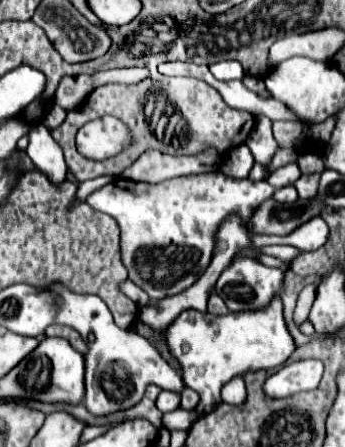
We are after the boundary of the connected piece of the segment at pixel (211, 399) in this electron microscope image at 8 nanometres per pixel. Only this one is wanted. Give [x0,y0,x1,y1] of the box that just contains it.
[129,295,295,411]

